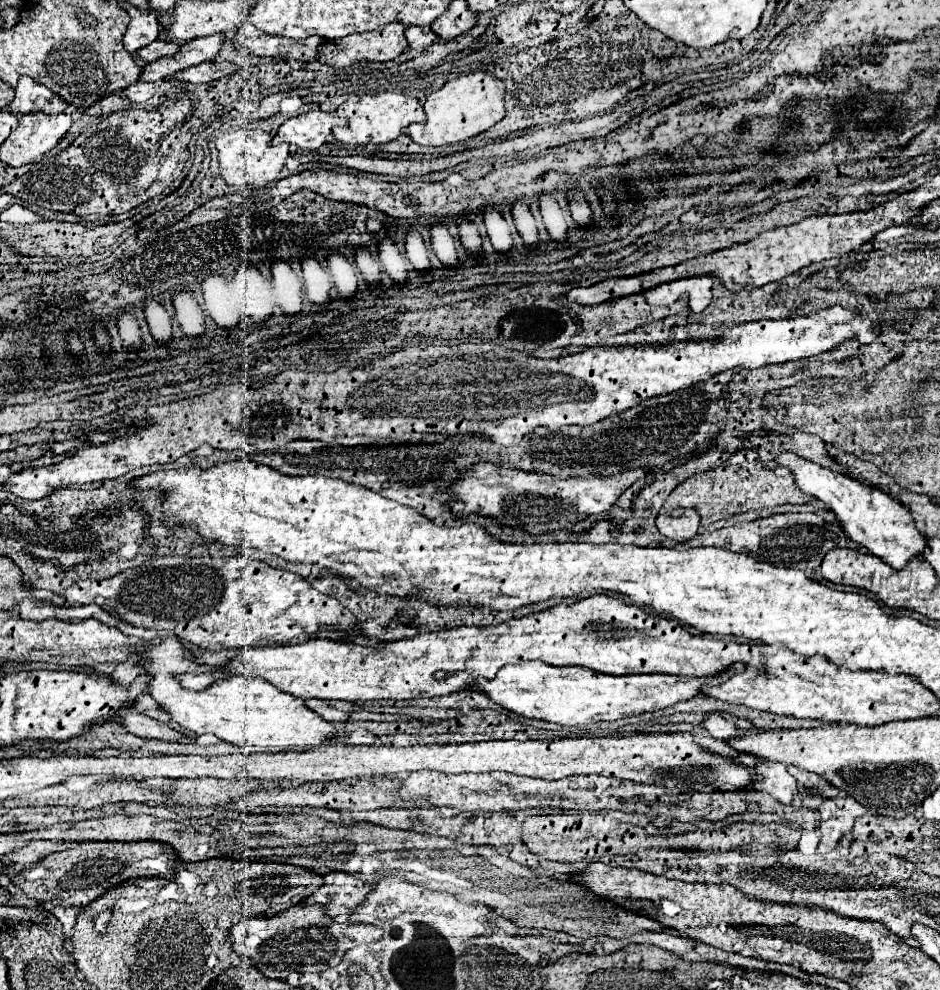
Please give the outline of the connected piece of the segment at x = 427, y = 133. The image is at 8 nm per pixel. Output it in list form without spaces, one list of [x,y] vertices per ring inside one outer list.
[[[474,72],[446,82],[440,90],[432,92],[424,104],[426,122],[410,124],[408,136],[426,146],[442,146],[472,138],[486,132],[504,118],[504,84],[490,72]]]

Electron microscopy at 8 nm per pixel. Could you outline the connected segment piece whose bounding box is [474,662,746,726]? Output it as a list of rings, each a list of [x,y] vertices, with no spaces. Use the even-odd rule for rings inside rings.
[[[522,662],[516,666],[504,666],[492,680],[478,680],[474,688],[486,692],[502,708],[526,718],[548,720],[564,726],[584,726],[602,720],[620,720],[624,716],[636,716],[644,712],[662,710],[694,696],[704,696],[702,686],[720,686],[734,674],[746,670],[746,664],[734,662],[730,668],[704,678],[668,676],[668,674],[632,674],[610,676],[590,672],[588,668],[554,668],[542,662]]]

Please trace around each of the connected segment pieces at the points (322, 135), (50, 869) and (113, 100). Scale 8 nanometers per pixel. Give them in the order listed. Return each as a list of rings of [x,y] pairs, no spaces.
[[[310,110],[296,118],[288,118],[278,128],[274,136],[274,144],[288,142],[288,144],[300,146],[302,150],[318,150],[326,142],[326,136],[332,132],[332,128],[346,125],[346,122],[346,119],[336,114],[322,112],[322,110]]]
[[[156,840],[142,842],[80,842],[76,848],[50,854],[42,862],[32,868],[24,868],[18,872],[12,882],[18,884],[28,898],[38,902],[54,902],[58,906],[88,906],[110,888],[132,880],[132,878],[174,878],[174,864],[178,856],[170,844],[162,844]]]
[[[114,92],[114,94],[106,96],[106,98],[102,98],[102,100],[99,100],[93,106],[79,109],[79,111],[88,115],[103,115],[116,112],[116,110],[122,110],[122,108],[130,108],[130,106],[132,106],[132,102],[126,96]]]

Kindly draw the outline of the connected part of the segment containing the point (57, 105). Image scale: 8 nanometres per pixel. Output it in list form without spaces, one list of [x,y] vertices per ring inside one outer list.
[[[22,76],[16,86],[16,96],[10,102],[10,112],[28,114],[28,112],[46,112],[46,114],[62,114],[76,110],[76,106],[68,104],[62,96],[54,94],[50,88],[42,86],[30,76]]]

